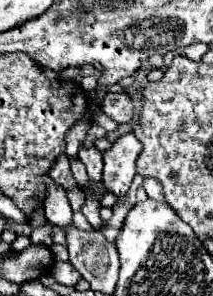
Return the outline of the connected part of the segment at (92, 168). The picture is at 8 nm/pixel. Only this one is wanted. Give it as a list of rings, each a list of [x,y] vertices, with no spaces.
[[[82,147],[78,157],[82,159],[82,163],[88,169],[88,177],[92,181],[100,181],[102,179],[102,153],[96,147]]]

